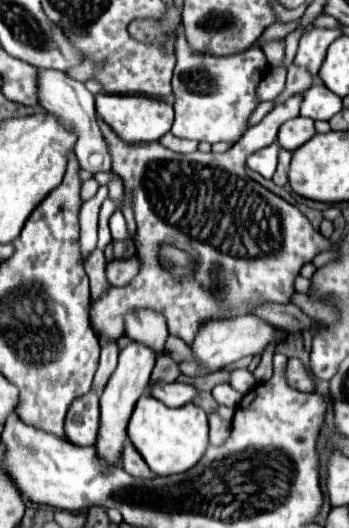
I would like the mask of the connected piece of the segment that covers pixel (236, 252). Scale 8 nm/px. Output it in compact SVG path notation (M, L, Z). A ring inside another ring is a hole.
M295 95L283 105L275 105L261 123L249 127L243 139L225 153L175 153L167 151L159 141L123 143L123 139L115 137L111 127L99 119L99 127L111 149L113 171L123 179L125 185L123 199L127 199L131 193L137 221L137 257L141 259L141 273L127 287L111 287L103 299L91 305L91 325L99 335L101 347L107 343L107 339L123 337L123 315L127 315L127 311L137 311L139 307L151 307L151 311L159 311L167 319L169 335L175 335L191 345L191 339L195 339L199 327L211 319L247 315L263 303L291 303L291 297L295 293L293 283L299 277L301 267L313 261L317 253L329 251L333 245L311 227L309 219L297 207L289 205L285 199L253 181L245 171L245 159L251 153L275 143L281 123L299 115L301 101L303 97ZM159 243L171 243L173 247L187 251L191 259L195 259L195 275L191 275L191 279L179 279L179 283L175 283L175 279L171 279L171 275L167 275L167 271L163 271L163 267L157 263Z

